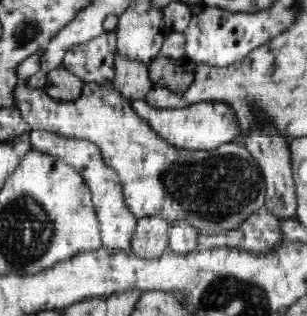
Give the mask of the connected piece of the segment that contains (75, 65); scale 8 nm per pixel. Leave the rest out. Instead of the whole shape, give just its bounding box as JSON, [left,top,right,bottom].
[62,31,116,85]

